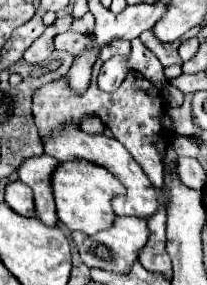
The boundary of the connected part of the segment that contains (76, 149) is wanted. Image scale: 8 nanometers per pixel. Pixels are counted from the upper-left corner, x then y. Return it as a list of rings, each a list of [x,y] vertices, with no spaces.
[[[67,125],[61,135],[45,139],[43,147],[45,147],[47,155],[51,155],[59,161],[77,161],[77,159],[81,159],[81,161],[89,161],[89,163],[101,165],[107,171],[111,171],[127,189],[125,197],[115,197],[113,199],[113,209],[121,217],[127,215],[127,217],[149,219],[153,213],[157,213],[159,209],[167,209],[167,205],[169,205],[169,195],[165,193],[165,187],[157,189],[155,185],[151,185],[151,181],[145,175],[145,171],[141,169],[141,165],[137,165],[133,155],[117,139],[111,139],[107,135],[87,135],[81,129],[77,129],[75,125]]]

